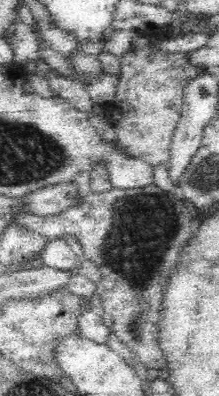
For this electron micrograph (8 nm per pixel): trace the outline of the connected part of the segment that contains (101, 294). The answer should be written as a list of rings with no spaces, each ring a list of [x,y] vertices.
[[[150,184],[144,187],[135,188],[111,188],[103,193],[94,193],[90,190],[88,195],[79,201],[77,204],[71,205],[66,208],[66,211],[61,211],[56,215],[40,216],[34,213],[24,213],[24,215],[18,215],[18,221],[20,225],[26,226],[31,230],[34,230],[48,239],[62,239],[63,237],[74,237],[80,245],[83,247],[83,258],[93,261],[98,265],[100,272],[102,273],[102,280],[97,283],[97,291],[95,294],[101,299],[102,307],[106,314],[109,314],[113,319],[113,329],[115,335],[118,337],[118,347],[126,354],[133,354],[140,362],[144,364],[147,369],[166,369],[166,360],[163,357],[163,351],[159,346],[159,309],[160,303],[162,303],[162,295],[164,295],[164,289],[166,289],[166,279],[170,277],[170,271],[174,269],[174,263],[178,261],[178,251],[182,249],[182,243],[186,243],[186,239],[190,239],[190,233],[192,233],[192,217],[195,212],[188,202],[182,201],[182,199],[176,198],[176,195],[160,189],[158,185]]]

